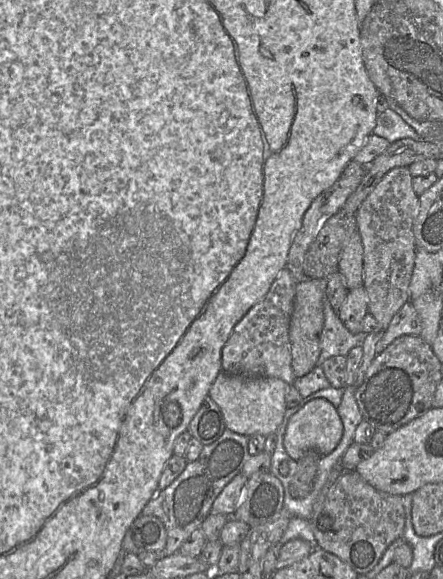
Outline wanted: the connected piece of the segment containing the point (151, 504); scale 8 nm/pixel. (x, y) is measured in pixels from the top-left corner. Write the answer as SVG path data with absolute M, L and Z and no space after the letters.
M226 428L216 441L204 445L199 457L194 461L188 461L183 472L169 486L159 489L144 506L140 514L158 517L166 528L167 541L163 555L178 552L193 531L202 527L215 499L225 486L242 472L250 457L248 442L248 436Z

